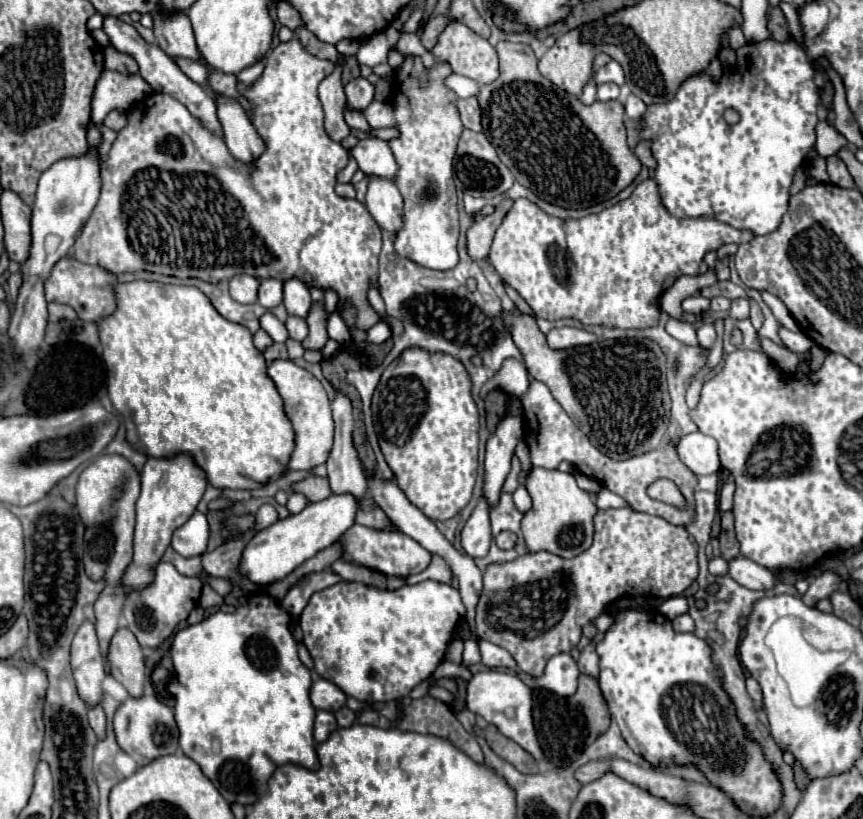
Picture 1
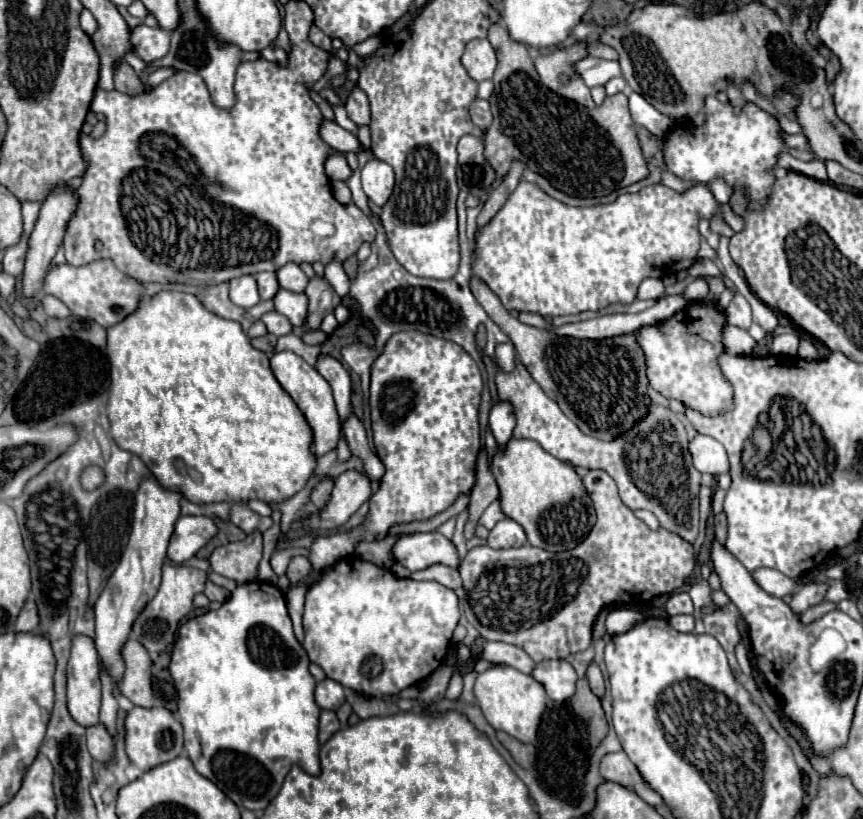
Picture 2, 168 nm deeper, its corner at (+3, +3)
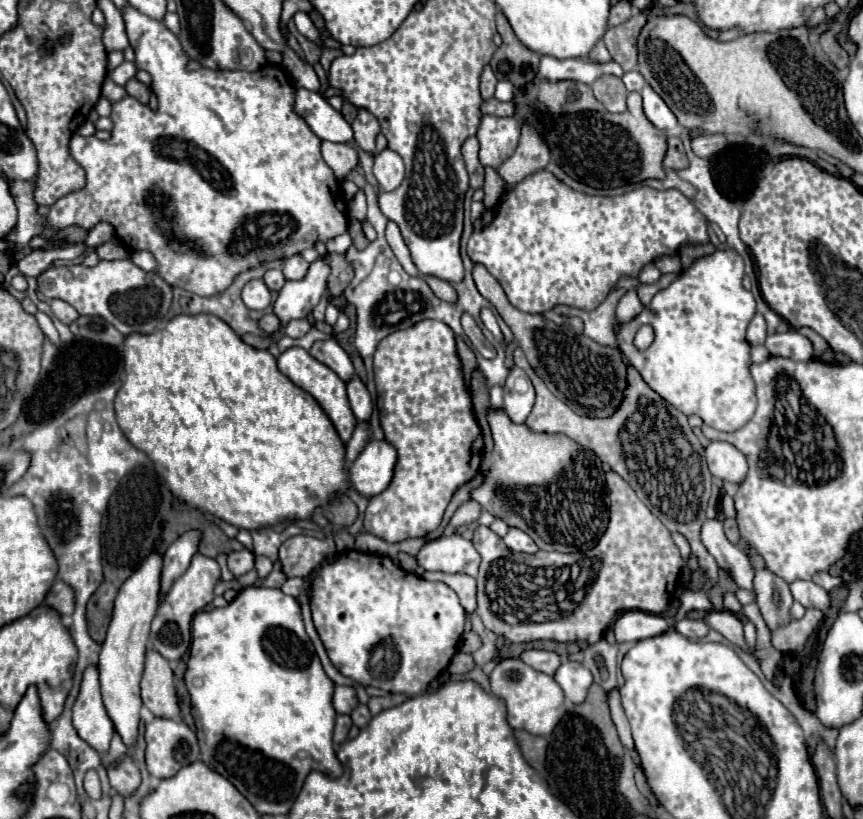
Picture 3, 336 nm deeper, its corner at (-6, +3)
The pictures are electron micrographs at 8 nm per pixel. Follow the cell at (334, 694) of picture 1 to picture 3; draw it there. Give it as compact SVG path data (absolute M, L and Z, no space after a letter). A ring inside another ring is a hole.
M336 686L334 696L332 696L332 704L338 714L350 714L358 706L356 690L352 686Z

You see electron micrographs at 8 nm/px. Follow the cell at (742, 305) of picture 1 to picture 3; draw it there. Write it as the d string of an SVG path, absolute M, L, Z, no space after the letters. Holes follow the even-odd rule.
M754 314L754 318L748 324L746 340L750 344L762 344L764 338L766 338L766 320L762 318L762 314Z

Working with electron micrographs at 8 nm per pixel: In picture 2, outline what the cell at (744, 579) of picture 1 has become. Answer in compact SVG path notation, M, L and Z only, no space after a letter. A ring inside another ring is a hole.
M759 568L753 572L753 578L757 580L757 584L769 592L771 596L777 596L777 598L783 598L787 594L793 594L797 590L797 582L791 580L789 576L777 572L777 570L771 570L771 568Z

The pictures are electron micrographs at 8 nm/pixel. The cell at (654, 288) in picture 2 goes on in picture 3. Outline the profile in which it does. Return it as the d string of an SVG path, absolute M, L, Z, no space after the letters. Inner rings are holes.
M648 264L648 266L644 266L644 270L640 274L640 282L642 284L656 284L660 280L660 276L662 276L660 270L654 264Z

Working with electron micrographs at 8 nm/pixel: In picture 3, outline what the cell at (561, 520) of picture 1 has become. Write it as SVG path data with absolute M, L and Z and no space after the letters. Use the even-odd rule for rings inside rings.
M492 408L488 412L488 422L494 436L494 450L484 456L480 470L488 470L488 474L482 486L470 492L470 498L480 502L482 508L504 520L508 526L524 530L540 550L586 552L594 548L606 530L610 516L610 498L598 456L580 448L574 440L568 440L568 436L534 434L526 424L512 424L504 412Z

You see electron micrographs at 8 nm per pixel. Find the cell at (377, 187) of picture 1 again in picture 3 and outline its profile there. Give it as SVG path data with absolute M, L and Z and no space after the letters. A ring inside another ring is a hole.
M384 150L384 152L376 154L376 158L374 158L374 176L378 180L380 190L384 190L384 192L396 190L404 180L404 162L402 162L402 158L392 150Z

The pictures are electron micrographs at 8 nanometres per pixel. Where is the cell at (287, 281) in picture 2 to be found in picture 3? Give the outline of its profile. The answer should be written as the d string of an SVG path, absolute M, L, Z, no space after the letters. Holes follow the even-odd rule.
M296 254L292 258L286 258L284 260L284 276L286 276L286 280L302 280L308 274L308 266L310 264L300 254Z

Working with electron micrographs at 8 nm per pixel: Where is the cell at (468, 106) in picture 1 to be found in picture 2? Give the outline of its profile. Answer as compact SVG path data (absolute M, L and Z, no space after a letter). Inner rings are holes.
M477 98L477 100L471 104L471 120L473 120L473 124L475 124L477 128L481 128L481 130L485 130L485 128L491 126L493 116L491 116L491 108L489 108L489 102L487 102L487 100L479 100L479 98Z

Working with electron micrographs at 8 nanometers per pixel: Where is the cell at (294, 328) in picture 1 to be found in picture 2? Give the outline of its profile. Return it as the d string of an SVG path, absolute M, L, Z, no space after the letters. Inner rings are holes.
M281 288L275 298L273 298L275 310L283 316L287 316L291 320L293 326L301 326L305 316L307 316L307 296L305 292L287 292L285 288Z

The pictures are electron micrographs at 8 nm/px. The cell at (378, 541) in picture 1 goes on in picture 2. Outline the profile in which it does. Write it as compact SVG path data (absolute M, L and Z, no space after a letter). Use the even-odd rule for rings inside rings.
M417 532L403 536L393 546L393 556L411 572L423 570L431 564L445 564L459 568L459 552L449 538L439 532Z

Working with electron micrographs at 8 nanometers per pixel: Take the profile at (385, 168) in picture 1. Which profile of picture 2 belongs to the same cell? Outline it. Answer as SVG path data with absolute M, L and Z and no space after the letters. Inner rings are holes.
M323 118L321 126L319 126L319 136L321 136L321 140L325 144L329 144L331 148L335 148L335 150L339 150L343 154L359 152L361 150L359 140L351 132L343 130L335 120L325 120Z

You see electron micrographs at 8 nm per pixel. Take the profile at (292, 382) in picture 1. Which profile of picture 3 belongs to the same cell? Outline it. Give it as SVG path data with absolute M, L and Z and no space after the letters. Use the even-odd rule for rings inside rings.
M288 348L286 352L280 354L278 358L278 368L282 374L286 374L296 386L306 390L308 394L314 396L314 400L322 406L326 416L332 420L342 444L346 444L356 428L356 418L352 416L352 410L348 408L348 398L346 398L346 384L332 372L328 366L320 364L316 358L312 358L304 348Z

